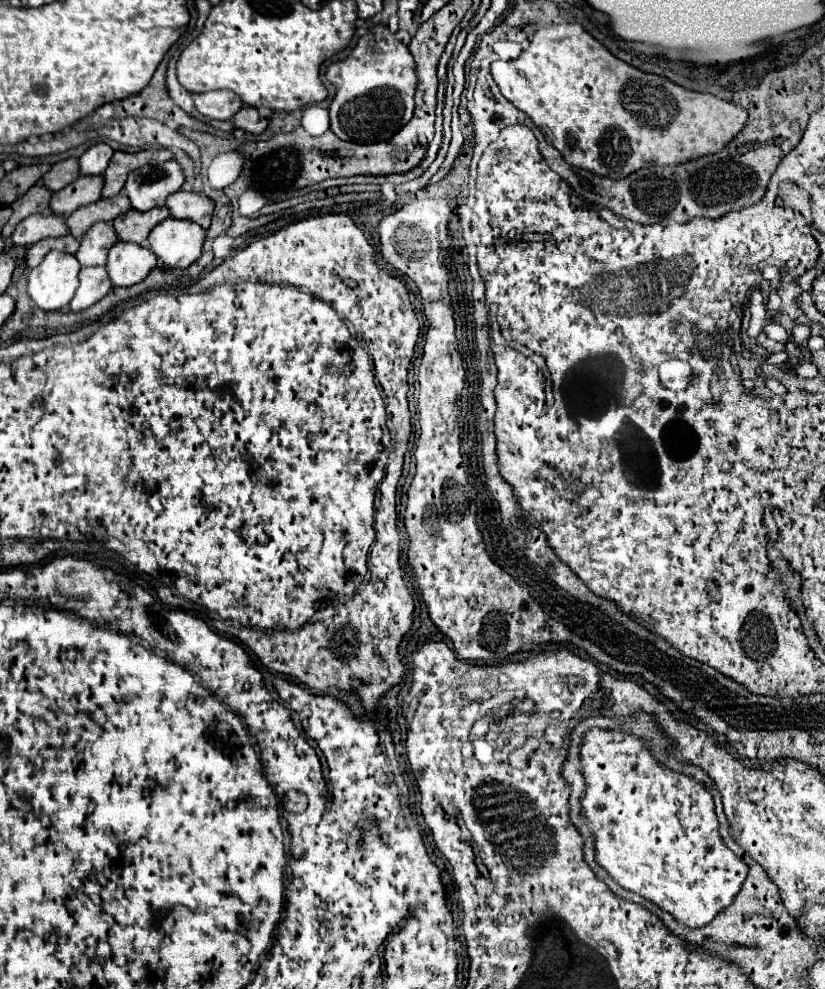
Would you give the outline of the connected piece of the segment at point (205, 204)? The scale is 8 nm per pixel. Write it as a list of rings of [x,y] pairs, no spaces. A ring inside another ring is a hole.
[[[176,191],[170,195],[166,201],[166,207],[172,211],[172,217],[176,219],[190,219],[200,223],[200,227],[208,229],[212,211],[214,211],[214,201],[206,197],[204,193],[194,193],[194,191]]]

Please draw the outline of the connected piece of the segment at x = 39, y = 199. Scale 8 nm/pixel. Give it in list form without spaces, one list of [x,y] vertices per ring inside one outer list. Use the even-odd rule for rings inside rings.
[[[34,185],[34,187],[30,187],[20,199],[16,199],[16,201],[12,203],[14,213],[12,213],[12,217],[8,219],[8,223],[4,225],[2,237],[8,239],[8,237],[12,235],[12,231],[14,231],[14,227],[16,227],[22,219],[26,219],[28,215],[48,213],[48,211],[50,211],[50,207],[48,207],[48,205],[50,205],[50,197],[52,197],[52,193],[50,193],[44,185]]]

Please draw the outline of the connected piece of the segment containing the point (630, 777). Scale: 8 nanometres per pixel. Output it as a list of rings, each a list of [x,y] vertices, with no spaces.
[[[588,731],[580,747],[580,755],[584,763],[582,773],[588,785],[582,805],[596,835],[596,861],[618,885],[654,901],[680,923],[688,927],[702,927],[710,923],[734,901],[748,871],[746,863],[738,859],[718,835],[712,795],[692,777],[674,775],[672,771],[660,767],[648,753],[642,739],[622,731]]]

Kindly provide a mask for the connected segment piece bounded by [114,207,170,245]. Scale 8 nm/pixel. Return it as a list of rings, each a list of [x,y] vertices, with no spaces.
[[[158,207],[158,209],[150,209],[146,213],[130,209],[128,213],[120,215],[118,219],[114,219],[114,227],[118,231],[120,241],[132,241],[132,243],[144,243],[150,235],[150,231],[164,221],[166,217],[170,217],[170,211],[166,207]]]

